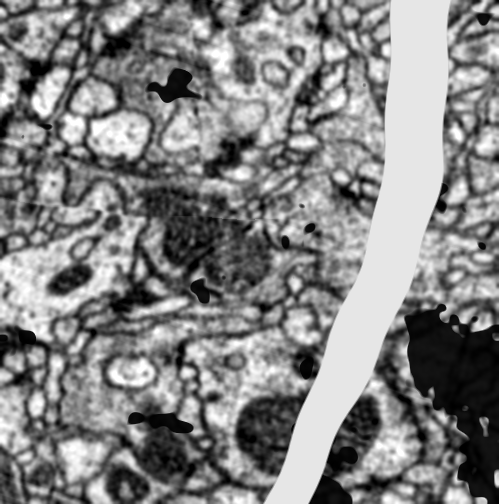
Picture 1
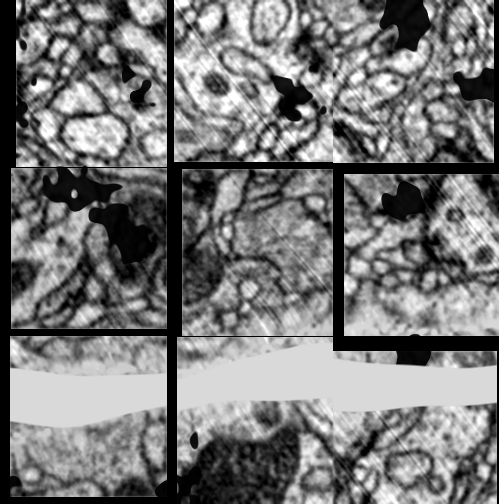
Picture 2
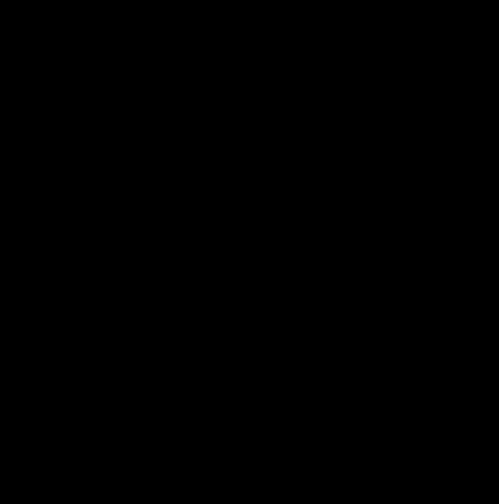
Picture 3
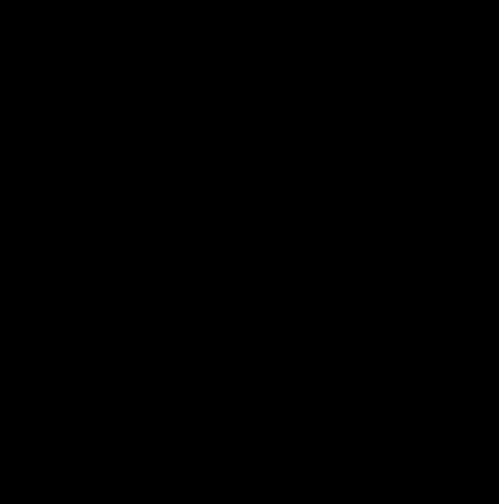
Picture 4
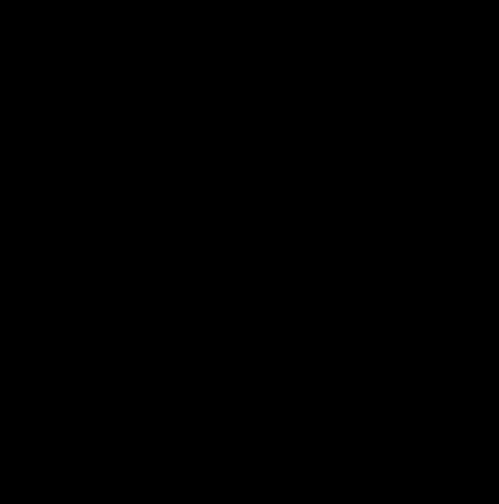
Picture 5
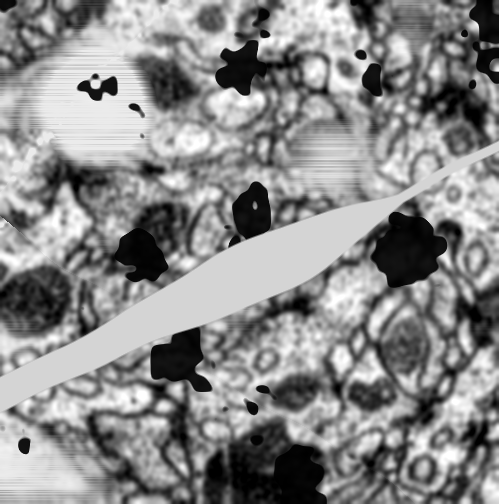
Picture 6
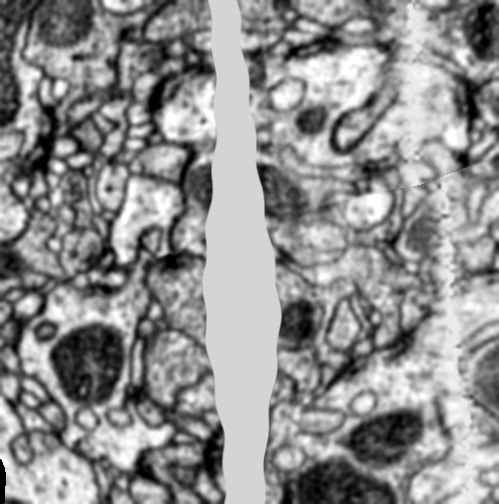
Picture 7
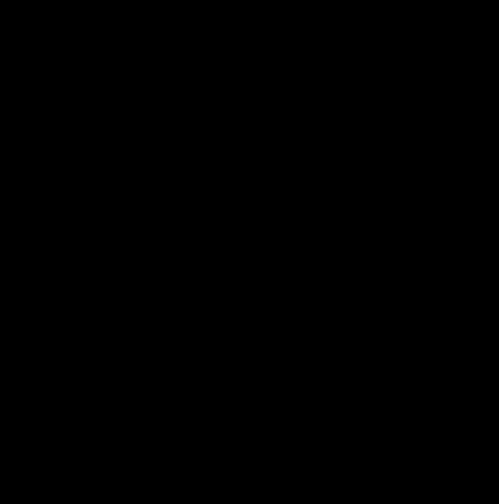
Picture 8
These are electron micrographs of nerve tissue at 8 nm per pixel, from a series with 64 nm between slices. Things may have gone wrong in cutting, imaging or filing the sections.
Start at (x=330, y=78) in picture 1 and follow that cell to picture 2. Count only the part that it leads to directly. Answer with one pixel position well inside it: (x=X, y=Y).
(x=307, y=111)

